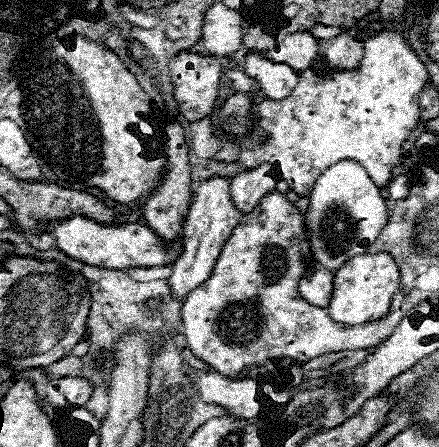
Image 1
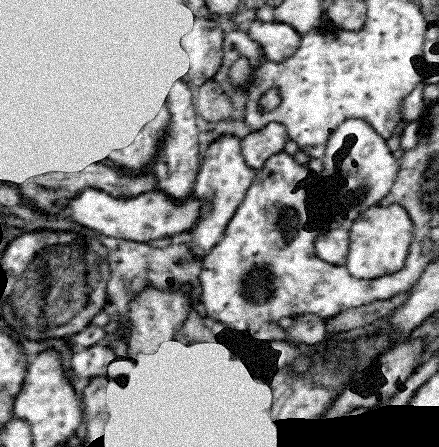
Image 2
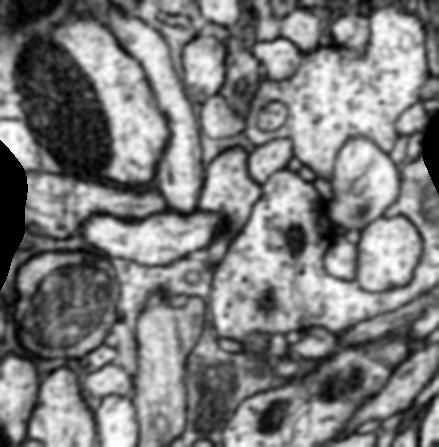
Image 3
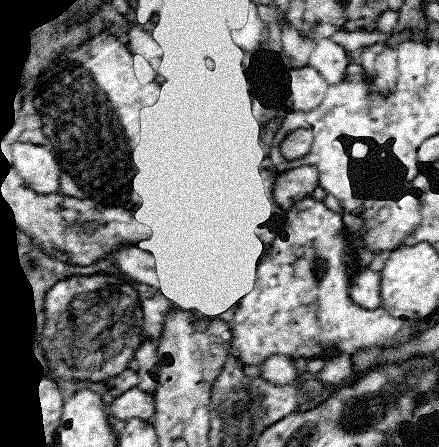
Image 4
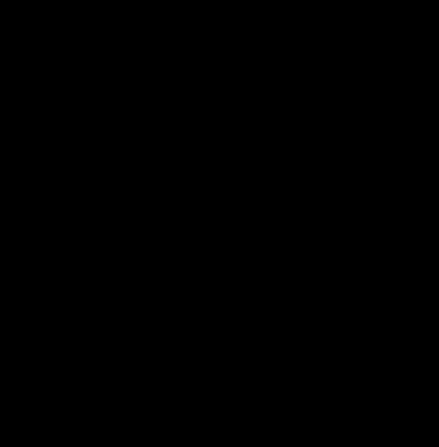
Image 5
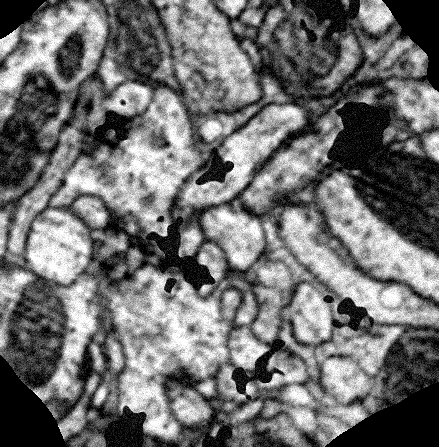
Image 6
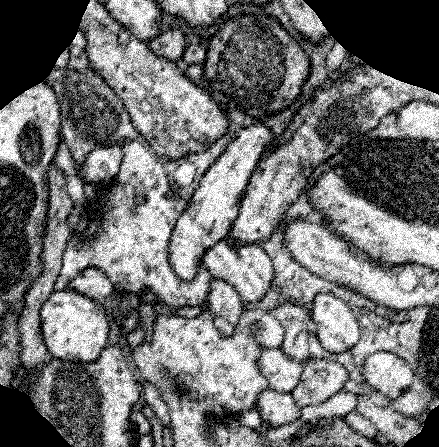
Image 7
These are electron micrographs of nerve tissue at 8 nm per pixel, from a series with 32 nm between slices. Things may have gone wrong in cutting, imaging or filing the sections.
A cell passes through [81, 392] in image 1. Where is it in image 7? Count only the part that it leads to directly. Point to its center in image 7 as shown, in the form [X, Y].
[169, 45]

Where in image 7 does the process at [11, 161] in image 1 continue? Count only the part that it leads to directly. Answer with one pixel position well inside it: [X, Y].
[421, 120]

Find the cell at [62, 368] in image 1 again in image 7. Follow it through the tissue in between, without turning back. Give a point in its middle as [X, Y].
[196, 53]

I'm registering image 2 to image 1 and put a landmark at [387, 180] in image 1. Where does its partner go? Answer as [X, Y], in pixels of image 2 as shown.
[395, 133]

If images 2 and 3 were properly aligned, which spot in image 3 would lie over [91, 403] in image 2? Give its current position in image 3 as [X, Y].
[104, 425]

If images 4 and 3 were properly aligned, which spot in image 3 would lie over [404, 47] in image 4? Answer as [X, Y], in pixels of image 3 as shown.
[379, 18]

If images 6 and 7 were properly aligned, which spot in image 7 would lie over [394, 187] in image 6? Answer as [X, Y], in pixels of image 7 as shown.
[379, 174]

